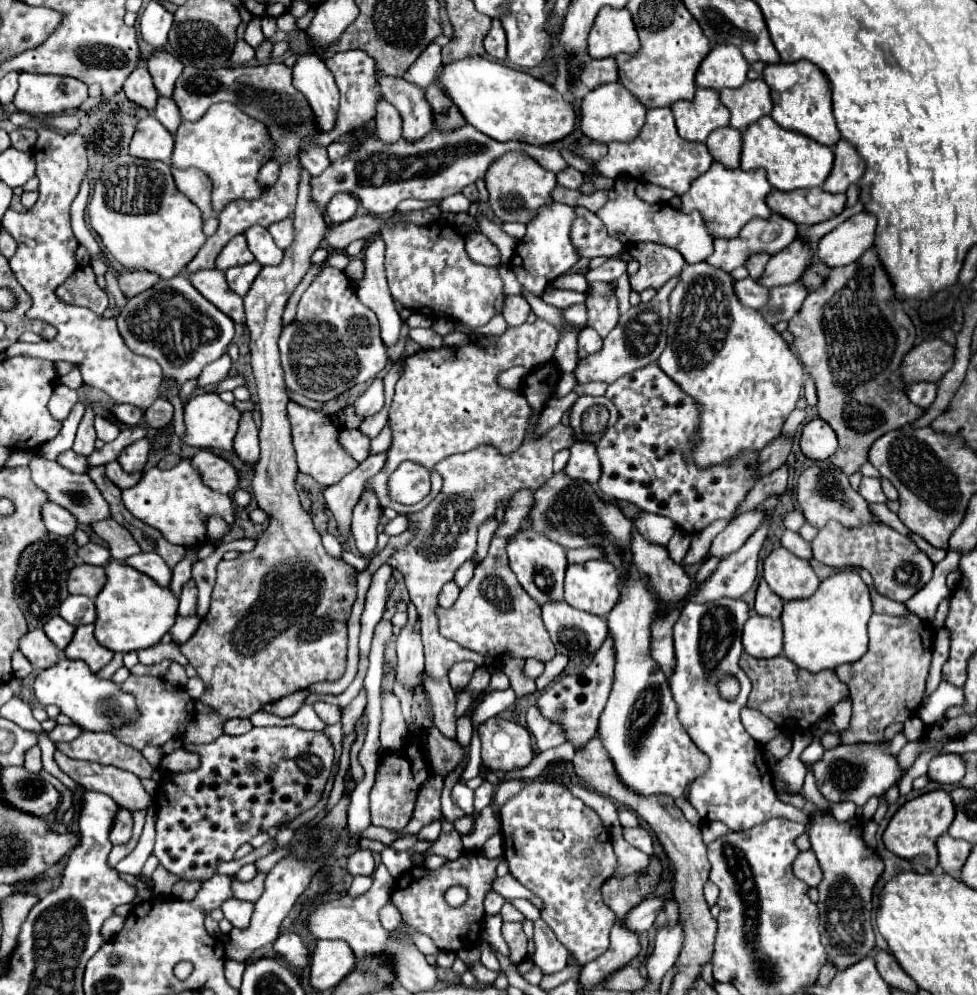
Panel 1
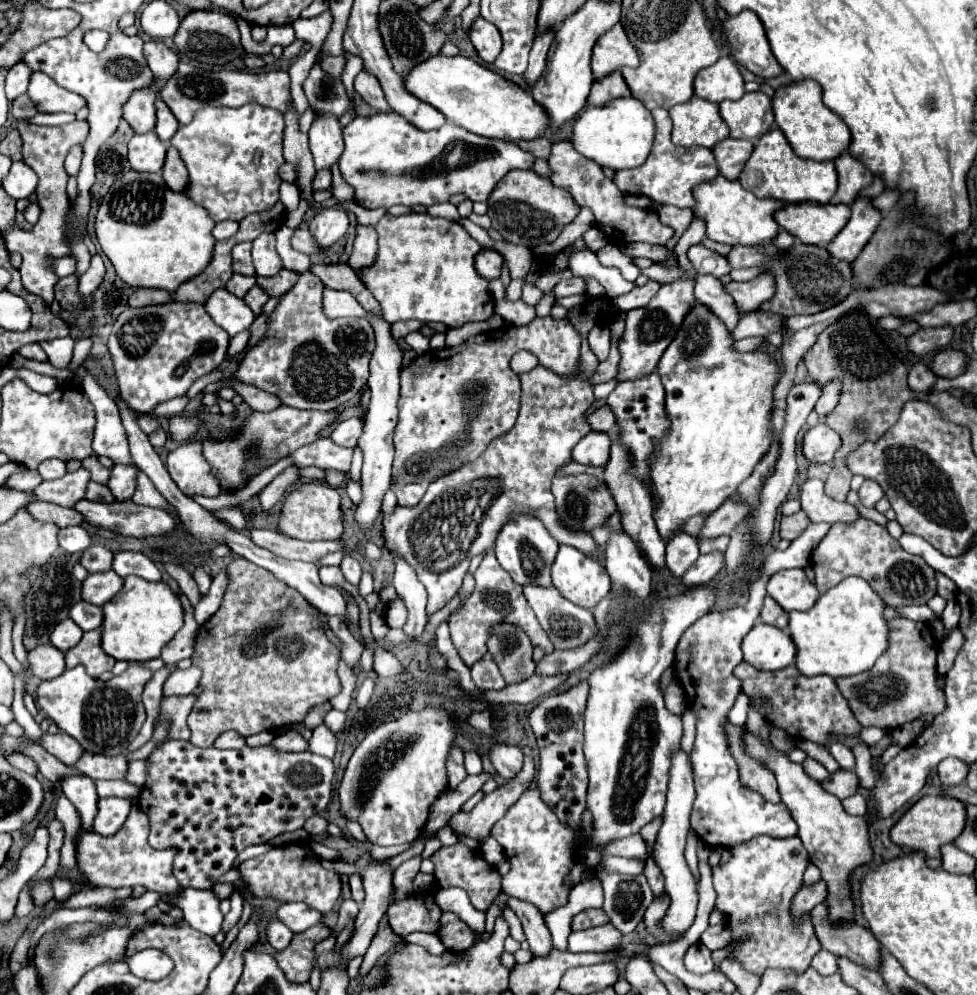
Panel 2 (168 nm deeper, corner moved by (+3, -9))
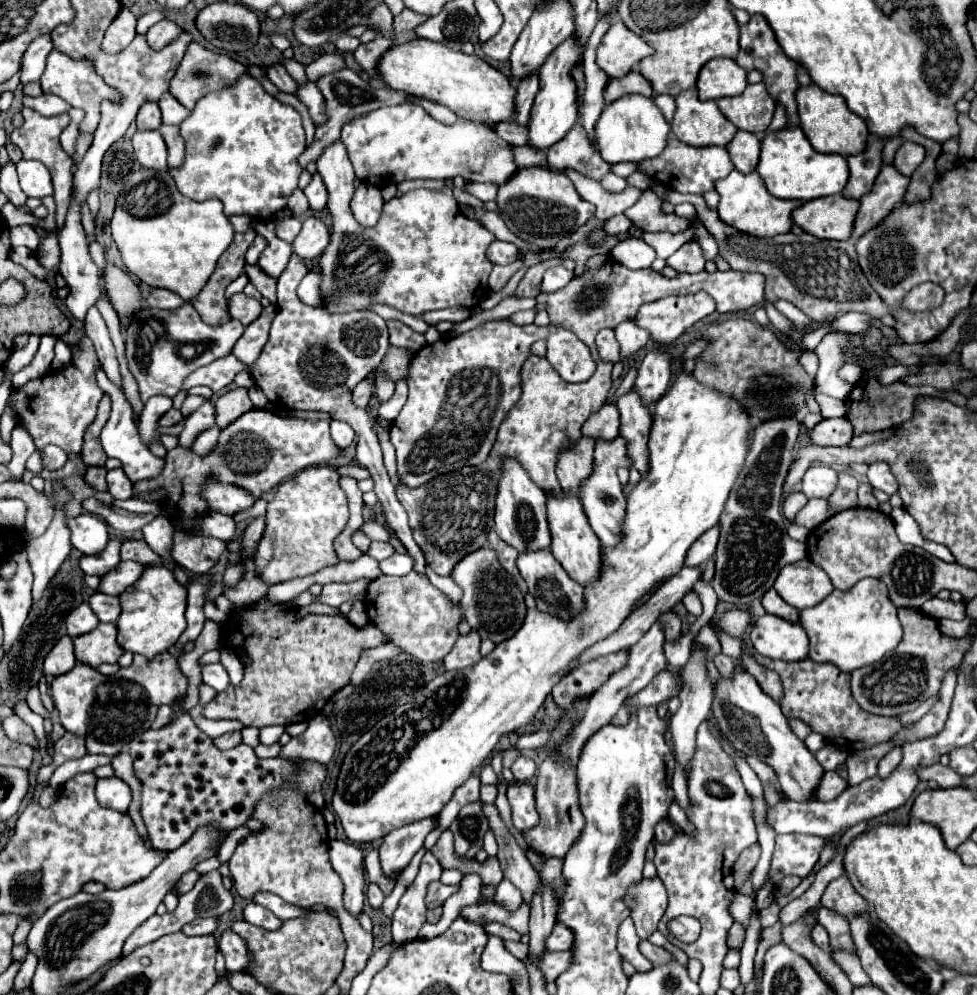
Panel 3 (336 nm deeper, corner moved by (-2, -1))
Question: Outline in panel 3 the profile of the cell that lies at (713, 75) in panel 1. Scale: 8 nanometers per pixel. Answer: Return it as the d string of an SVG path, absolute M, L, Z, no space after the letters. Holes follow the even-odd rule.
M733 58L709 60L697 78L697 90L701 100L719 100L725 96L737 96L747 88L747 72Z

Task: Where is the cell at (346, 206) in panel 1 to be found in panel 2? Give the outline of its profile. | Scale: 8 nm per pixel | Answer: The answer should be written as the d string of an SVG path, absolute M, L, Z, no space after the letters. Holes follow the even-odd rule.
M324 208L310 218L308 230L314 236L316 246L326 250L348 232L348 216L340 208Z

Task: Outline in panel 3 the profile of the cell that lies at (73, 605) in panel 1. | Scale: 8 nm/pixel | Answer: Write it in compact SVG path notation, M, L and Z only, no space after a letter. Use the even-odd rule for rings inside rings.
M95 592L89 598L89 606L101 622L117 622L117 618L121 614L121 606L119 606L117 596L107 596L107 594Z

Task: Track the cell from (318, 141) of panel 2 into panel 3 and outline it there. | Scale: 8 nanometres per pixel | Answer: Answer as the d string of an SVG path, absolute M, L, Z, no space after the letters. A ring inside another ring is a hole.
M341 140L323 150L323 156L317 158L317 172L325 180L329 192L327 208L329 214L333 216L331 242L325 248L319 262L325 274L323 292L327 294L329 312L363 310L373 302L381 302L403 314L421 316L423 312L451 308L451 306L475 308L489 294L487 278L493 270L493 264L485 258L485 250L495 240L495 236L479 222L473 222L461 214L459 204L451 192L453 190L451 186L447 186L441 192L413 190L403 196L397 196L384 204L381 220L375 228L359 228L349 210L355 174L347 156L347 148Z

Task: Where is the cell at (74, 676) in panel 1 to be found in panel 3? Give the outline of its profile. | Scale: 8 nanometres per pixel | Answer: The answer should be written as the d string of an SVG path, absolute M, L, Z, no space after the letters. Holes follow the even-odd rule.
M163 652L149 660L145 656L135 654L131 666L119 668L119 672L111 674L111 676L101 674L99 670L91 668L89 664L77 662L71 672L53 678L51 698L59 712L59 720L61 720L63 728L67 732L73 732L73 734L85 738L89 754L117 754L117 752L125 752L129 748L129 742L135 736L139 736L139 732L149 730L149 726L157 714L157 708L161 704L171 704L179 694L185 694L185 688L187 688L187 678L181 674L175 656L171 656L169 652Z

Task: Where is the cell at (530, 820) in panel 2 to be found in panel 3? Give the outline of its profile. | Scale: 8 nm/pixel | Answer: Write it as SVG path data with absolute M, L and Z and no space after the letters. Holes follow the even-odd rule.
M517 782L509 786L507 798L513 812L513 824L527 832L531 828L539 826L539 812L535 808L535 788L529 782Z

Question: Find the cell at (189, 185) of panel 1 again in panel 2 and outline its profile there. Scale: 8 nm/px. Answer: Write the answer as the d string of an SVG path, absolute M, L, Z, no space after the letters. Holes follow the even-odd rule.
M172 146L166 152L166 164L162 168L162 176L164 176L164 182L170 186L170 190L174 192L182 192L182 188L186 186L186 166L178 150Z

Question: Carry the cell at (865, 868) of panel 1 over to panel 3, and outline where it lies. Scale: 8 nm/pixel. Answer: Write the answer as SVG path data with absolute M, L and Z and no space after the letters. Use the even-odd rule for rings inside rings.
M749 672L735 674L733 680L719 678L713 698L713 714L717 716L717 722L733 748L745 752L747 756L757 756L775 770L781 790L789 800L815 800L815 788L819 786L819 778L823 778L823 768L807 750L807 746L791 732L779 704L763 694L763 690Z

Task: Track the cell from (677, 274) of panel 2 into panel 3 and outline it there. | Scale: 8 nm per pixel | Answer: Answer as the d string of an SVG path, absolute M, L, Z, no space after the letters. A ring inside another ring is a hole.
M687 242L667 258L667 266L675 268L679 274L695 274L705 270L705 258L697 242Z

